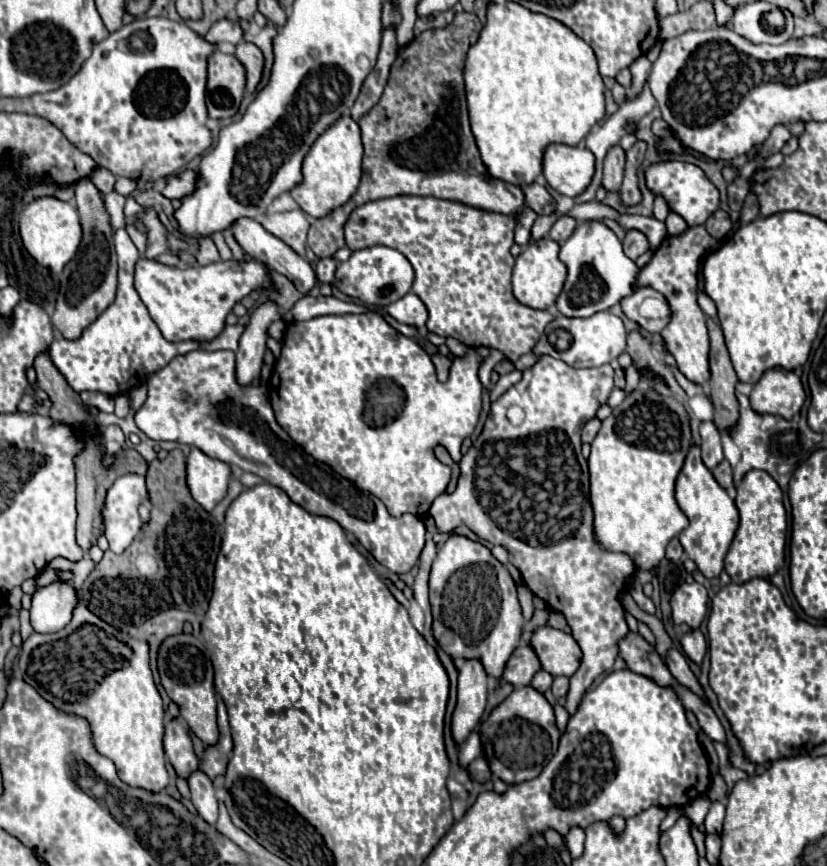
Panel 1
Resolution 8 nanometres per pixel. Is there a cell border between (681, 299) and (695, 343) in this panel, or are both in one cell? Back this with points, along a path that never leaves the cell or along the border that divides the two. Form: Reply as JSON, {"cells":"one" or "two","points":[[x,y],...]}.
{"cells":"one","points":[[686,321]]}

